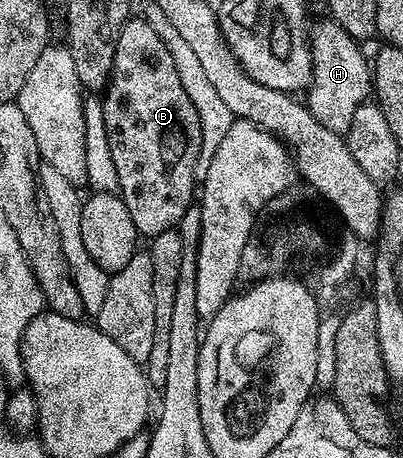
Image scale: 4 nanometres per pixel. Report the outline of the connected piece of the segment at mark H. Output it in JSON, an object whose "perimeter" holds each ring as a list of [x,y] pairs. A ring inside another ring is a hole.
{"perimeter":[[[324,17],[320,23],[312,22],[309,27],[311,41],[311,85],[306,88],[307,108],[333,133],[343,135],[353,121],[353,113],[360,103],[368,102],[373,91],[373,67],[363,56],[363,47],[353,36],[334,22]]]}

